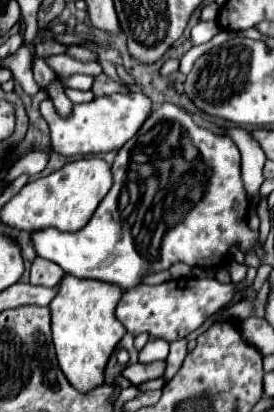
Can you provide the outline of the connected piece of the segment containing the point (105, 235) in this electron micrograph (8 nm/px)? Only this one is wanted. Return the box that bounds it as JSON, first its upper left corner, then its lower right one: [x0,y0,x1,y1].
[30,103,258,289]

